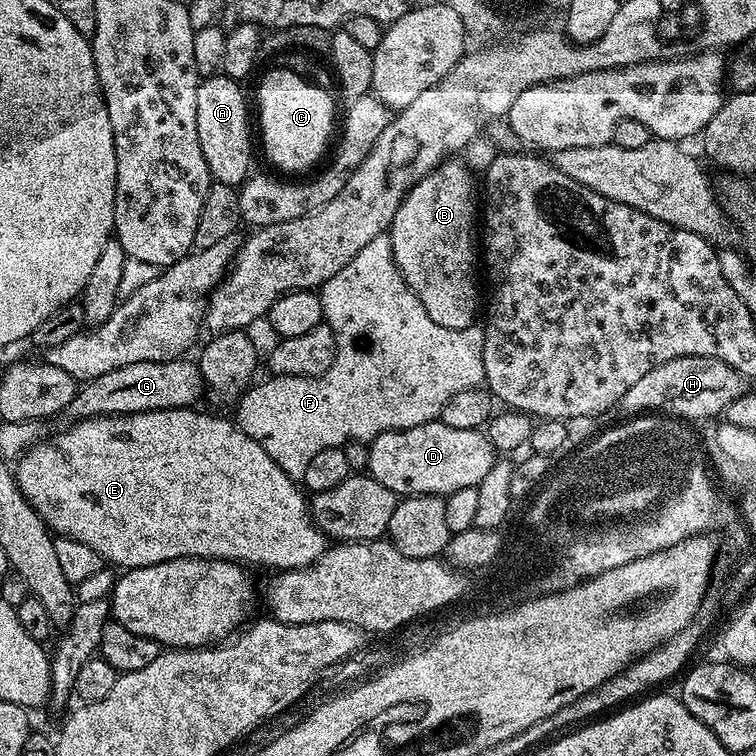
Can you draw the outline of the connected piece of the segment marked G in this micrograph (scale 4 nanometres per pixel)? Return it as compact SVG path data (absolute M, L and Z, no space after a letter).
M181 358L166 362L130 362L130 366L118 366L118 370L110 370L98 378L81 383L76 389L76 396L67 408L67 415L72 418L89 416L125 416L131 412L153 412L167 408L193 407L203 392L206 392L204 375L200 373L200 365L195 359Z

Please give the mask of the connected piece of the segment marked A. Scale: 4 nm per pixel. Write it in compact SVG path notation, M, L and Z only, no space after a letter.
M213 74L211 76L205 76L200 81L198 86L198 142L202 146L202 158L206 158L206 166L210 170L213 181L218 184L230 184L233 186L239 186L248 179L250 173L253 171L252 168L252 136L254 140L254 132L248 129L248 100L244 97L241 81L231 80L229 76L223 74Z

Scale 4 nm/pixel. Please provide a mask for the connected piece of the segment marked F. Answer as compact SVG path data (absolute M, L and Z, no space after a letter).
M385 234L374 238L371 242L366 242L366 246L362 246L362 250L358 250L358 254L354 254L354 258L350 258L350 262L346 262L346 266L342 266L342 270L338 270L338 274L334 274L334 278L330 278L321 284L318 289L318 295L322 306L324 307L324 320L332 327L336 335L336 357L334 358L334 366L330 366L330 370L326 370L326 374L321 376L277 376L273 375L272 380L264 380L253 383L243 396L239 397L238 403L235 405L236 416L235 423L240 425L240 429L250 438L254 438L254 442L258 442L258 446L262 446L262 450L266 450L266 454L270 454L270 458L274 458L274 462L286 473L291 480L303 481L306 474L306 466L310 462L310 458L314 458L314 454L319 454L321 450L327 448L339 448L351 441L352 436L352 372L356 372L356 392L360 395L360 404L364 407L364 416L368 420L372 420L373 429L381 432L390 432L402 428L413 428L419 424L429 424L431 420L439 417L442 406L446 406L446 402L450 402L450 398L454 398L454 394L458 394L458 390L470 390L471 388L479 388L484 384L484 329L480 326L463 328L462 330L450 330L446 326L438 326L438 322L434 322L434 318L430 318L430 314L426 314L426 306L422 306L420 299L416 297L414 289L404 281L404 275L400 272L399 266L394 259L394 250L392 249L391 235Z

